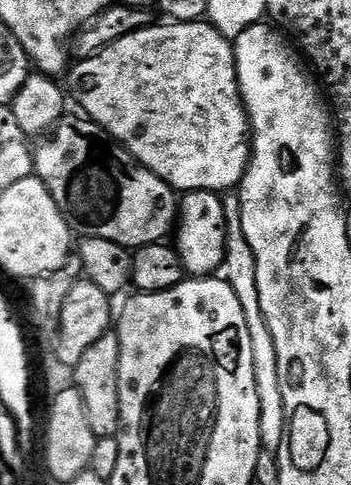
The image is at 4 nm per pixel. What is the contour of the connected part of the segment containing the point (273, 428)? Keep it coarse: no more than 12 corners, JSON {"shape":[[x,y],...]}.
{"shape":[[238,196],[223,197],[221,276],[241,302],[261,404],[263,449],[286,434],[277,353],[261,315],[257,259]]}

